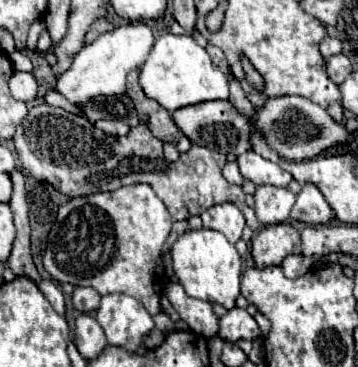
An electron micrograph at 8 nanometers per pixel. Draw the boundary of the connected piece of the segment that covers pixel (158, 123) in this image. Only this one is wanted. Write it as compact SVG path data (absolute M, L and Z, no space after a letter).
M131 71L129 73L129 77L127 77L127 95L135 103L139 119L143 123L147 123L151 133L155 137L159 137L163 143L177 143L179 137L181 137L181 131L173 123L169 111L163 109L157 101L145 97L143 89L137 83L137 77L139 77L139 71Z

